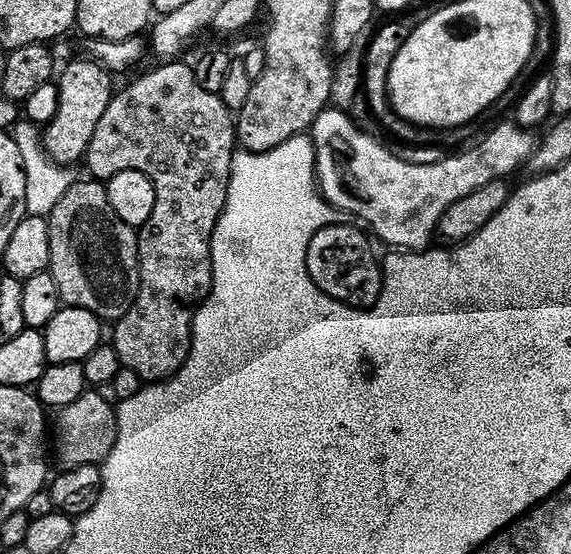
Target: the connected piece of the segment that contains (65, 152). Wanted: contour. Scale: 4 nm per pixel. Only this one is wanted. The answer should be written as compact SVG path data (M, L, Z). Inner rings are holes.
M80 56L74 62L65 66L65 71L60 71L56 79L59 92L59 108L55 108L55 116L43 126L43 145L45 151L55 162L62 164L80 163L85 156L87 144L91 144L91 136L99 120L107 108L107 104L113 99L115 85L114 75L106 70L100 62L93 61L88 56Z

